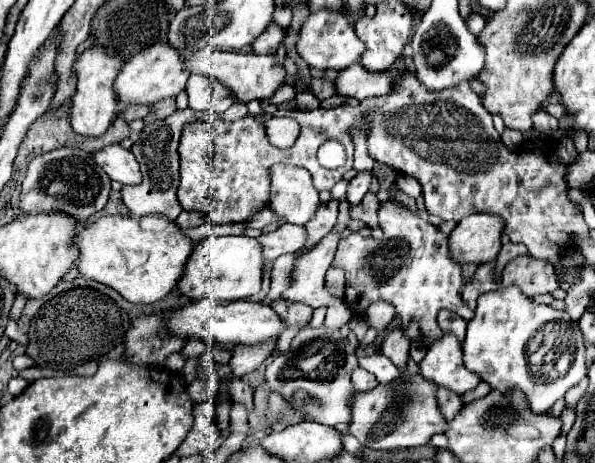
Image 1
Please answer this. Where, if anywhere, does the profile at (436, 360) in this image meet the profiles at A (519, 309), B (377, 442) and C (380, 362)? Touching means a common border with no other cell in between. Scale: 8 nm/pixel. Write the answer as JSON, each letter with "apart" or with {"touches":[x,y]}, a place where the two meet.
{"A":{"touches":[466,367]},"B":{"touches":[428,379]},"C":"apart"}

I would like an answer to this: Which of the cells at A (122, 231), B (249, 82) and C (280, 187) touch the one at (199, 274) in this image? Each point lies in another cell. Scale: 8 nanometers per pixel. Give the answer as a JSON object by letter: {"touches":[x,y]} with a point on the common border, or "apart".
{"A":{"touches":[185,267]},"B":"apart","C":"apart"}

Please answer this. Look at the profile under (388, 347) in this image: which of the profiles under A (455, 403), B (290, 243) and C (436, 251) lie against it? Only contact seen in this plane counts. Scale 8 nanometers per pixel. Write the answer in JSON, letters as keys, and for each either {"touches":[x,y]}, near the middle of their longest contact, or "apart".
{"A":"apart","B":"apart","C":{"touches":[404,333]}}

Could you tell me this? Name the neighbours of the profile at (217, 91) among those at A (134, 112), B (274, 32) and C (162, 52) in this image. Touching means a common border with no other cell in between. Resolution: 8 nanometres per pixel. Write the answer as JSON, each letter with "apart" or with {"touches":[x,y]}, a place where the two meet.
{"A":"apart","B":"apart","C":{"touches":[186,80]}}

